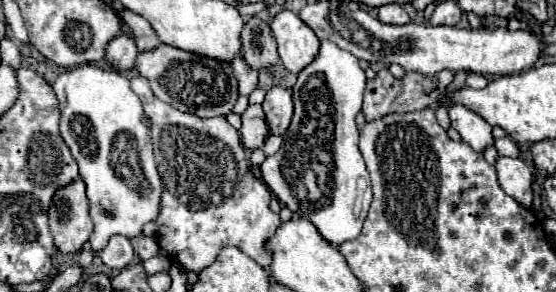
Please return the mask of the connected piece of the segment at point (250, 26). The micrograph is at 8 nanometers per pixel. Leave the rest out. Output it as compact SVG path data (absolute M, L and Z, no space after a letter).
M257 17L249 19L243 27L243 59L247 67L255 71L269 69L277 65L277 43L271 37L269 23L261 21Z

